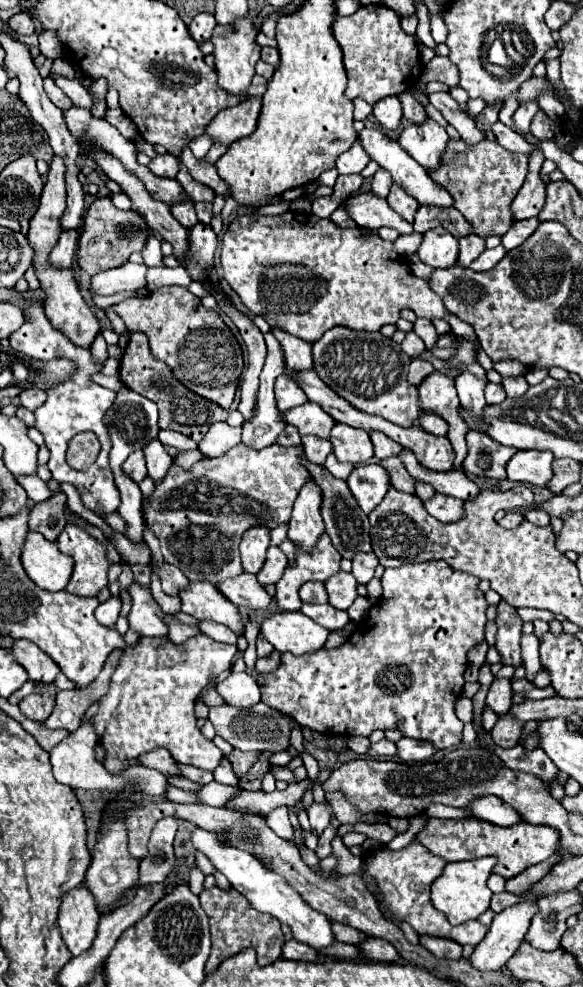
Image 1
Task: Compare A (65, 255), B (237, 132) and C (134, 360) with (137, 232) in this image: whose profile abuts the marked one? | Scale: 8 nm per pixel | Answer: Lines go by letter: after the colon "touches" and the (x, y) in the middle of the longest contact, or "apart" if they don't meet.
A: touches (76, 245)
B: apart
C: apart

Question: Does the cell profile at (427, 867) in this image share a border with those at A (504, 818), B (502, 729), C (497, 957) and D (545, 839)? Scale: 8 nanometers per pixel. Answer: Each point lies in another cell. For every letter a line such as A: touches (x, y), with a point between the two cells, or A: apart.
A: apart
B: apart
C: touches (483, 937)
D: touches (430, 851)

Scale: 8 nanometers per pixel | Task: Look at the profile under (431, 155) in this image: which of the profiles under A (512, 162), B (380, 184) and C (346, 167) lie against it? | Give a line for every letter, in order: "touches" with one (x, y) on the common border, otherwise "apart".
A: touches (440, 156)
B: apart
C: apart

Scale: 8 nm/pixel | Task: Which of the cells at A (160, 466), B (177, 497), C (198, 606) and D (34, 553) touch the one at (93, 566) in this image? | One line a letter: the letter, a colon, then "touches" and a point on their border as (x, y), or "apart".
A: apart
B: apart
C: apart
D: touches (70, 557)

